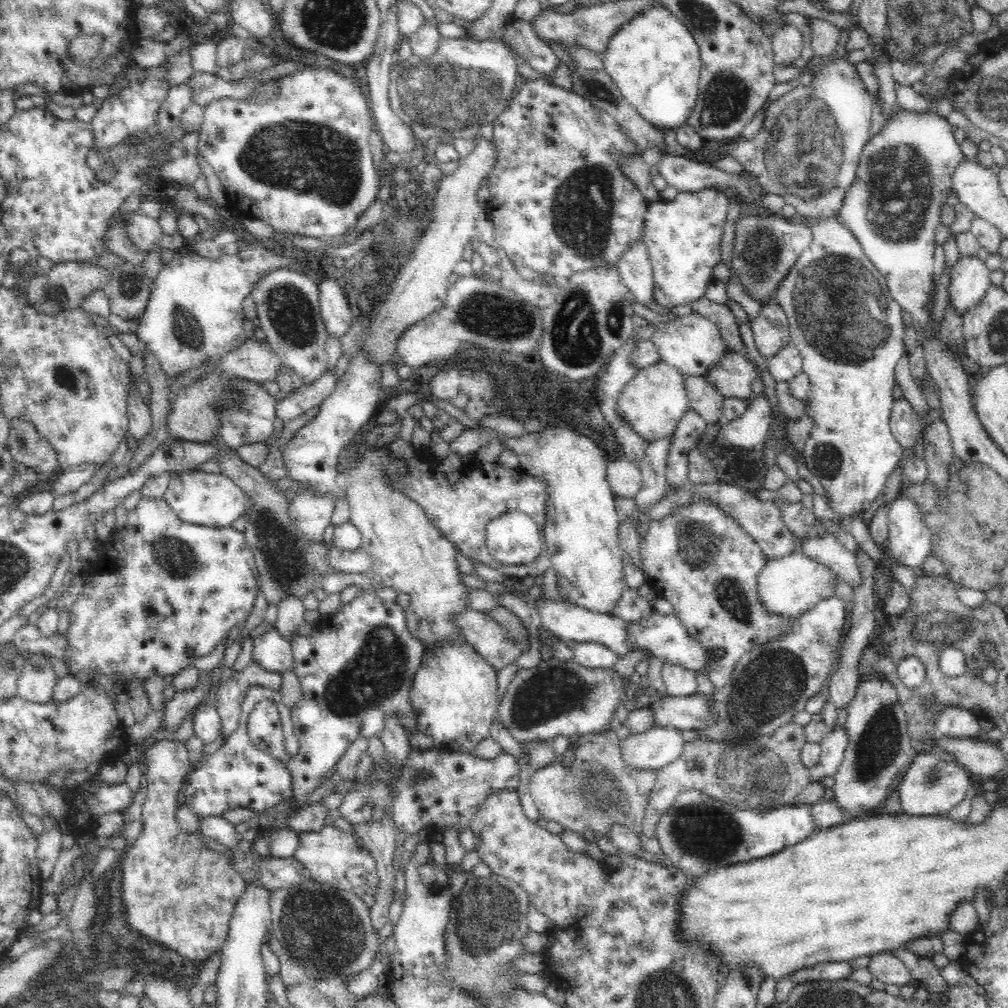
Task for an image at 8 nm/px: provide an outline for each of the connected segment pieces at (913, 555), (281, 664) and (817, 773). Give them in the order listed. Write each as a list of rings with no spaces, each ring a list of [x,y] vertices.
[[[898,497],[888,506],[886,554],[897,564],[916,568],[931,554],[930,529],[910,500]]]
[[[272,626],[264,634],[254,639],[252,660],[272,672],[291,669],[292,648],[289,638],[276,627]]]
[[[835,725],[831,733],[821,742],[821,755],[816,766],[807,767],[811,783],[822,781],[826,776],[834,776],[843,759],[847,743],[844,728]]]

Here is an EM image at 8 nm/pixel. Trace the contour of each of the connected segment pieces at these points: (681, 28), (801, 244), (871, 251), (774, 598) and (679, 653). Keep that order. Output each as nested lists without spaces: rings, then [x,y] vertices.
[[[655,7],[623,25],[601,57],[621,95],[644,120],[659,129],[675,130],[690,118],[698,100],[701,54],[692,33],[665,7]]]
[[[780,213],[770,216],[742,214],[738,217],[734,230],[734,250],[728,268],[733,274],[732,278],[738,278],[742,283],[746,294],[758,302],[773,298],[778,283],[813,240],[810,227]]]
[[[900,108],[896,116],[890,118],[890,122],[884,126],[884,130],[866,142],[855,180],[850,185],[850,190],[846,192],[842,208],[835,216],[838,224],[852,233],[862,247],[863,253],[887,280],[891,299],[911,316],[911,327],[918,334],[926,334],[926,330],[932,326],[934,316],[932,308],[936,280],[932,270],[937,242],[933,230],[941,223],[940,211],[951,195],[951,170],[960,160],[964,160],[951,127],[946,119],[935,113],[919,114]]]
[[[792,552],[779,557],[767,558],[756,575],[759,604],[771,614],[782,618],[796,618],[814,608],[818,602],[833,593],[833,574],[829,568],[808,558],[805,554]]]
[[[655,608],[650,609],[647,615],[642,615],[637,621],[625,622],[625,637],[628,639],[628,651],[642,651],[648,656],[660,658],[662,662],[704,673],[705,654],[702,647],[696,641],[692,641],[684,625],[674,613],[660,614]]]

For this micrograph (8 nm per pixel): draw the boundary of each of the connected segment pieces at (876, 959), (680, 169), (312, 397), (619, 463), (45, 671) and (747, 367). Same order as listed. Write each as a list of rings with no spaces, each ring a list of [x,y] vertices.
[[[880,953],[872,955],[868,960],[868,973],[872,980],[882,981],[886,985],[897,985],[902,987],[911,984],[910,973],[904,967],[904,963],[892,953]]]
[[[666,153],[664,158],[656,164],[658,172],[668,186],[679,192],[696,192],[706,188],[724,190],[735,196],[741,194],[746,198],[750,192],[764,197],[764,192],[753,181],[753,178],[744,175],[730,174],[714,166],[691,160],[690,158]]]
[[[326,370],[323,376],[313,384],[299,382],[284,400],[276,400],[275,416],[278,420],[290,421],[306,411],[319,407],[324,398],[328,398],[338,383],[336,375]]]
[[[626,458],[608,462],[607,481],[611,492],[624,499],[636,499],[642,488],[642,471],[638,463]]]
[[[32,653],[17,680],[17,695],[30,702],[51,702],[57,680],[50,659],[42,653]]]
[[[729,349],[704,372],[706,382],[724,398],[750,398],[752,382],[757,378],[756,368],[744,354]]]

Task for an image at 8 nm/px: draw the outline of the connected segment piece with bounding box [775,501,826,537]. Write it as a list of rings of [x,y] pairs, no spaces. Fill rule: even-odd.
[[[777,501],[775,503],[783,513],[783,521],[790,533],[798,535],[823,535],[826,533],[822,523],[816,519],[813,510],[810,510],[802,502],[788,504],[786,502]]]

